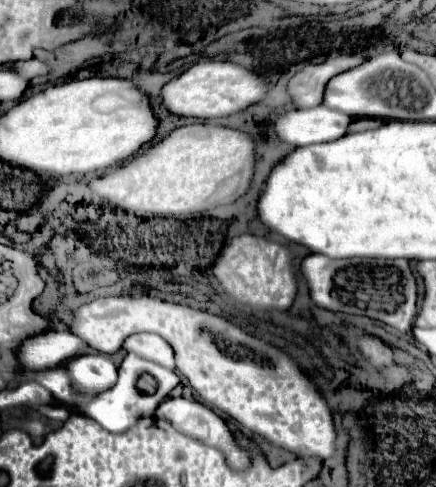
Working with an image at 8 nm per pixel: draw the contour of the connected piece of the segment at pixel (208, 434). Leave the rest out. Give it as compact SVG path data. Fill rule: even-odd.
M168 398L158 406L156 416L170 420L178 432L190 438L202 440L220 450L230 448L228 466L234 470L244 470L248 466L248 454L234 444L234 438L224 420L204 404L186 398Z

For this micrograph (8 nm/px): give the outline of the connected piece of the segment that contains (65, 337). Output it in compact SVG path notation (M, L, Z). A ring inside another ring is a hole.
M46 332L34 338L28 338L18 350L18 360L30 368L30 370L44 370L52 368L58 362L72 358L82 348L86 348L86 342L70 332Z

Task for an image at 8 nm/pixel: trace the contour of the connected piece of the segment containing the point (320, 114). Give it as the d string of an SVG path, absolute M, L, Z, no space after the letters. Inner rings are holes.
M318 106L306 110L292 110L278 118L274 130L280 140L292 146L310 146L320 142L332 142L348 134L348 126L354 122L352 116Z

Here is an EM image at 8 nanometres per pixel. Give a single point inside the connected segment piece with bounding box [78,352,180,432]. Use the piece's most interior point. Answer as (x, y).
(142, 385)

